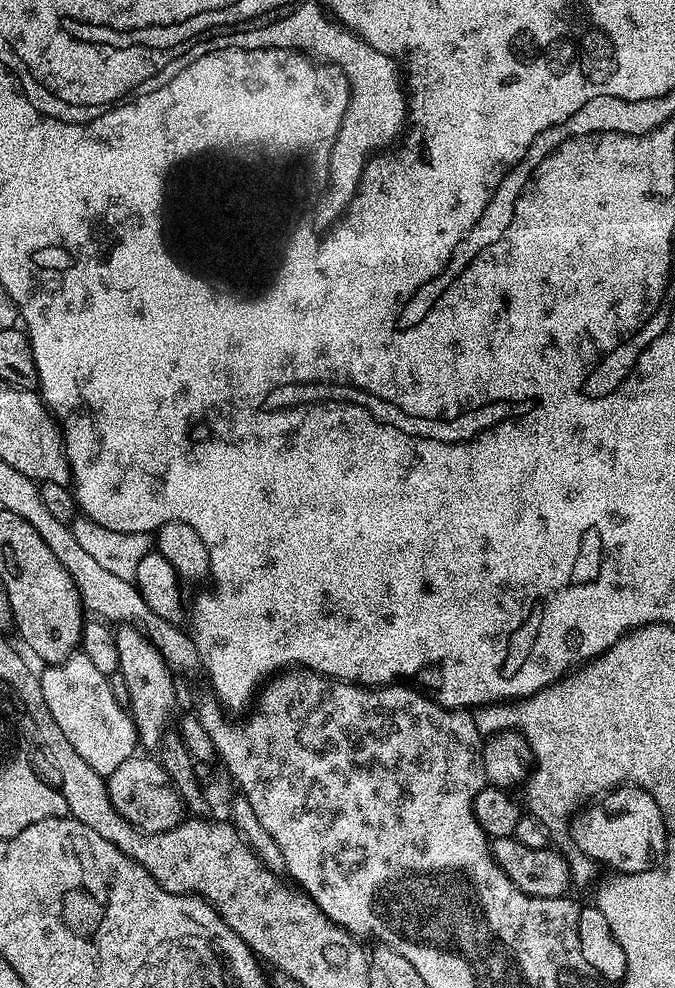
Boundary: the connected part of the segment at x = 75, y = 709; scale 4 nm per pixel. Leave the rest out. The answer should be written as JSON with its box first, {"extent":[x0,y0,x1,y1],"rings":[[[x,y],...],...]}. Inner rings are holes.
{"extent":[39,650,138,776],"rings":[[[77,650],[61,664],[50,664],[43,670],[39,673],[42,695],[46,697],[46,706],[50,706],[50,714],[54,714],[54,722],[66,734],[66,742],[100,776],[114,774],[122,762],[137,755],[138,741],[131,712],[115,700],[117,689],[111,684],[113,681],[97,670],[84,652]]]}

